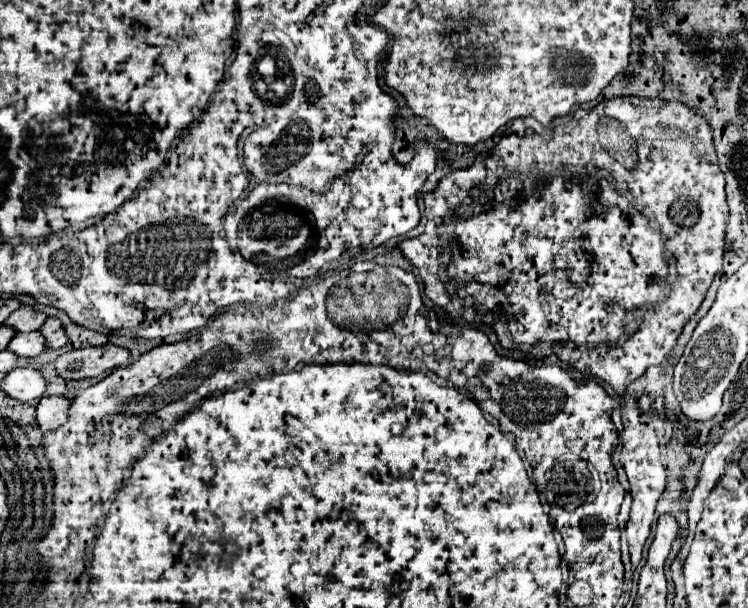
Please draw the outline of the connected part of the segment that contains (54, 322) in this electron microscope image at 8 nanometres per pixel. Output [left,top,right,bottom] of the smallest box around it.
[40,317,68,349]

